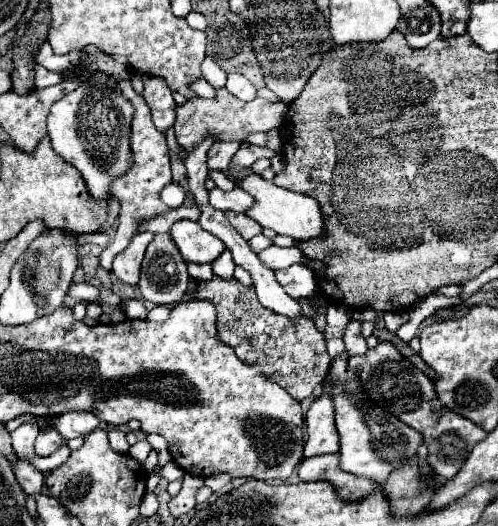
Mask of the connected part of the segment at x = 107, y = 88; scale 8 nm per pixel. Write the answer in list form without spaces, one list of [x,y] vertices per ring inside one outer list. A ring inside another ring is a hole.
[[[93,71],[91,81],[85,81],[51,107],[47,127],[53,149],[65,163],[79,169],[95,201],[111,203],[111,181],[127,173],[135,163],[129,143],[133,111],[133,105],[119,93],[117,77],[105,71]]]

